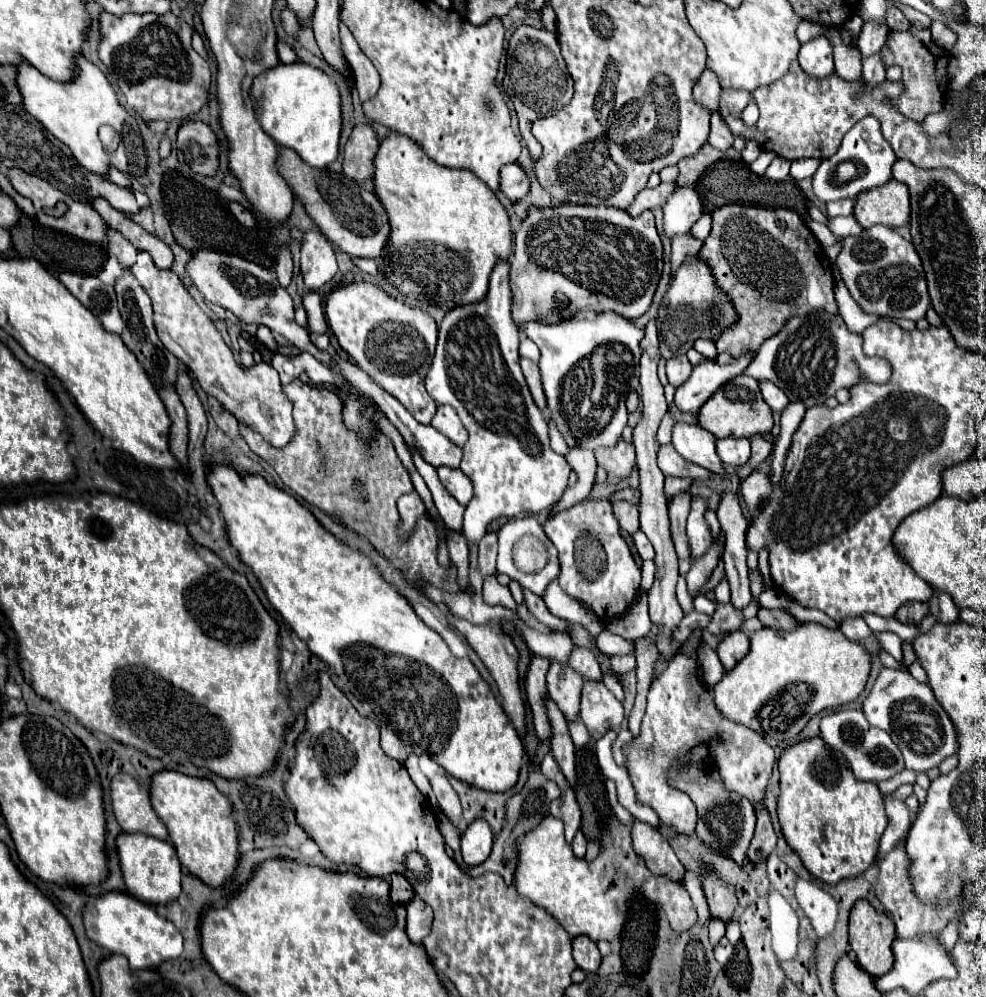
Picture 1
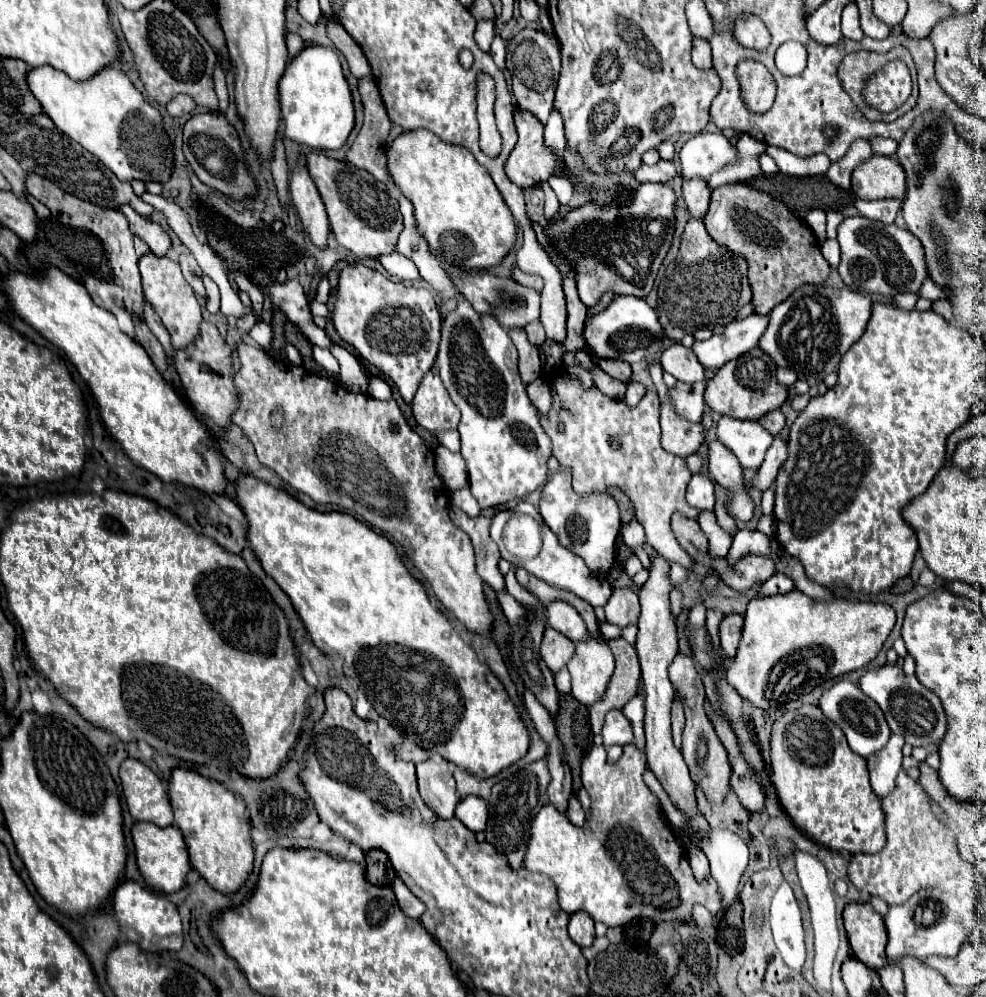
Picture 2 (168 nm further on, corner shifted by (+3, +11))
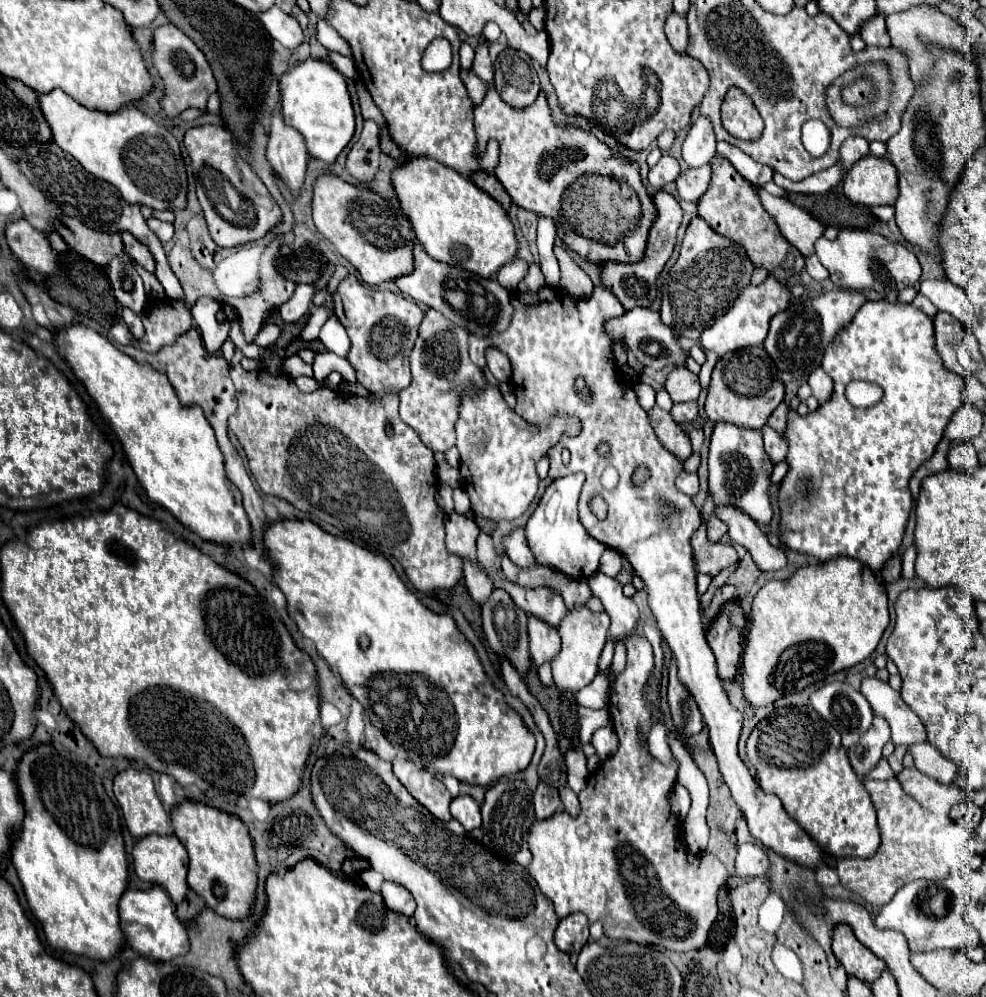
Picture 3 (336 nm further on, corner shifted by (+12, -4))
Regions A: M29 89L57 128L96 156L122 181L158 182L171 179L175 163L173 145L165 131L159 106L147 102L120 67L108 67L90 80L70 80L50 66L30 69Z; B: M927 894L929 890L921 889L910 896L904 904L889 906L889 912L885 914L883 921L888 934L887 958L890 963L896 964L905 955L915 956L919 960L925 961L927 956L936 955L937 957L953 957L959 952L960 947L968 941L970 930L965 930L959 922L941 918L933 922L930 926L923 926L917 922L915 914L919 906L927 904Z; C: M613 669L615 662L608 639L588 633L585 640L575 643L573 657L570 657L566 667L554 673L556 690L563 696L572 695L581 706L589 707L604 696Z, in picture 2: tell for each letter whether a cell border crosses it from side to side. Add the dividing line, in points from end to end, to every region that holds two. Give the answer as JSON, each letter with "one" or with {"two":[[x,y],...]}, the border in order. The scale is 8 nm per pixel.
{"A":"one","B":"one","C":{"two":[[566,666],[570,677],[570,694]]}}

